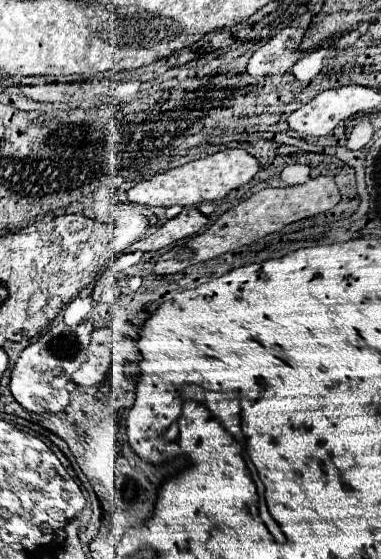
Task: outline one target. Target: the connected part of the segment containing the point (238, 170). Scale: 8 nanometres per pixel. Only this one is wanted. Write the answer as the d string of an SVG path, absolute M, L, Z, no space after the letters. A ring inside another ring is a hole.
M223 149L215 155L209 155L205 159L189 161L181 167L163 171L147 181L137 183L127 191L127 199L141 205L155 205L155 207L171 207L171 205L183 205L191 207L201 201L221 201L229 191L239 189L247 181L253 179L253 175L259 171L259 163L253 155L249 155L243 149Z

